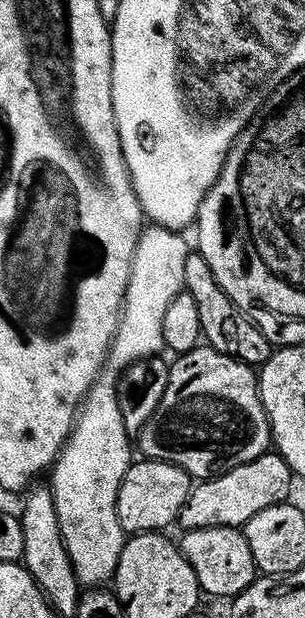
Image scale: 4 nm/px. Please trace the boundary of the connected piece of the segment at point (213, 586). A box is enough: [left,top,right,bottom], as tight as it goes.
[177,526,257,600]

